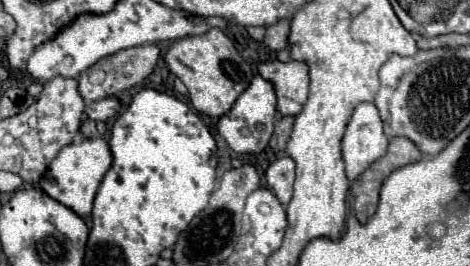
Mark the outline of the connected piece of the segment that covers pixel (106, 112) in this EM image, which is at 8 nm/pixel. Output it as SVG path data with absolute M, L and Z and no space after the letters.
M102 98L102 100L96 100L96 102L88 102L86 104L86 116L92 118L92 120L108 120L108 118L114 118L120 110L120 100L118 98Z

